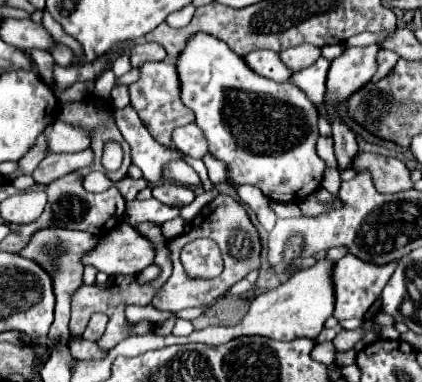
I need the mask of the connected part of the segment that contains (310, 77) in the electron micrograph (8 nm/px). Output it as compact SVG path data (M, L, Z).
M319 57L311 67L303 69L303 71L295 71L291 75L291 79L287 79L287 81L295 83L295 87L303 89L305 95L311 97L311 101L319 107L323 103L323 95L325 95L327 69L329 69L329 61Z

